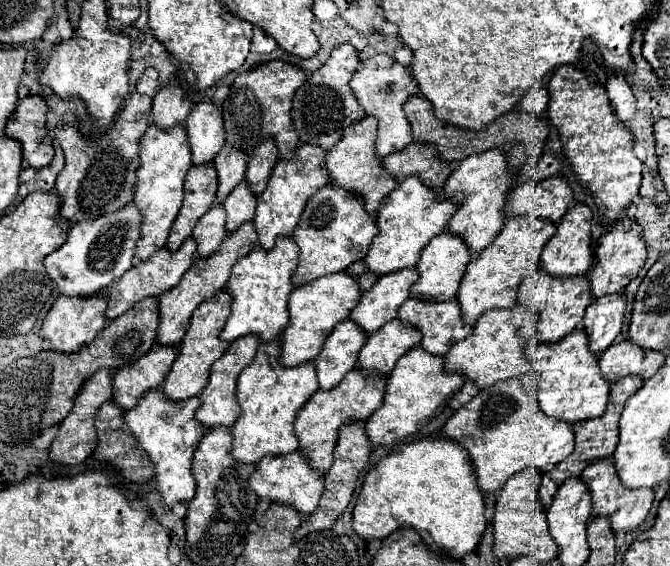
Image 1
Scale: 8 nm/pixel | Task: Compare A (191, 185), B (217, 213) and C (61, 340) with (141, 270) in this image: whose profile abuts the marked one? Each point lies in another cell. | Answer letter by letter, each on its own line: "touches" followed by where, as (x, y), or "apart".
A: touches (180, 245)
B: touches (197, 244)
C: touches (107, 305)

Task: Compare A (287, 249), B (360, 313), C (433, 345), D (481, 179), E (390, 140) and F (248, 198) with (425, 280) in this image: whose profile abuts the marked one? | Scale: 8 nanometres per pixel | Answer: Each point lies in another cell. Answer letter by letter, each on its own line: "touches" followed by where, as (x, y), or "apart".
A: apart
B: touches (416, 280)
C: touches (432, 300)
D: touches (463, 238)
E: apart
F: apart

